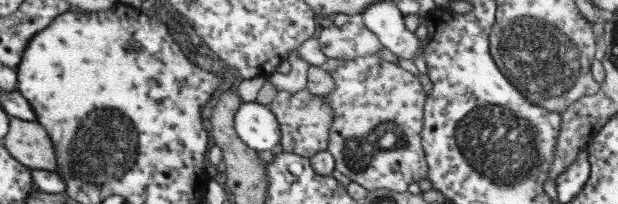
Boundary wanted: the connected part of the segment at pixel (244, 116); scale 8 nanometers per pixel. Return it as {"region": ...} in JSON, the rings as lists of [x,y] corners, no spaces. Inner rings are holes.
{"region":[[[242,102],[233,115],[233,128],[239,140],[255,151],[277,149],[279,123],[266,105]]]}

